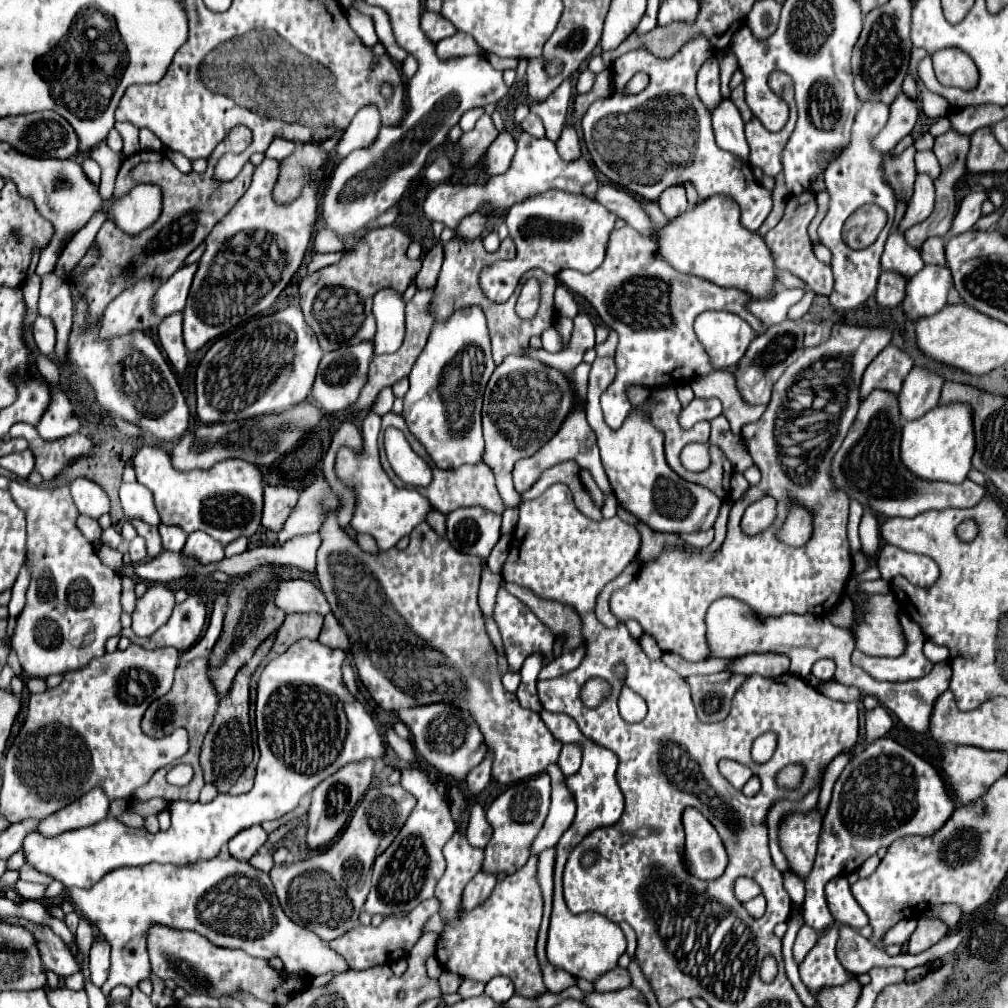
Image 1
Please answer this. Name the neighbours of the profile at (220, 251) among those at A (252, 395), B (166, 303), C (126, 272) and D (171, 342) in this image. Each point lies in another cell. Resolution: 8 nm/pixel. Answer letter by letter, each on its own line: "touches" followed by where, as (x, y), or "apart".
A: touches (243, 323)
B: touches (190, 287)
C: touches (231, 208)
D: touches (182, 334)

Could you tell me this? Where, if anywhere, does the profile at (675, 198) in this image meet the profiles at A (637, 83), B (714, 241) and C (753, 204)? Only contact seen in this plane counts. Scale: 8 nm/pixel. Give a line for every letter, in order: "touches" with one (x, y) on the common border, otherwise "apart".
A: apart
B: touches (679, 214)
C: touches (667, 188)

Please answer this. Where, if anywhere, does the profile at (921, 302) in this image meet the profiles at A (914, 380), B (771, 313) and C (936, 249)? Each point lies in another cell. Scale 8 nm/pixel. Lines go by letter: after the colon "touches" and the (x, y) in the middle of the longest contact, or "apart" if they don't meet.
A: apart
B: apart
C: touches (935, 264)

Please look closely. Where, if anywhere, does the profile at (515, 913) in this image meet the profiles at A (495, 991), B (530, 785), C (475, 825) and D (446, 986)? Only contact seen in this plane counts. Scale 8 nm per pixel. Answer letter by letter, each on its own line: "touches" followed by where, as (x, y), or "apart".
A: touches (504, 976)
B: touches (520, 867)
C: touches (471, 844)
D: touches (455, 973)

